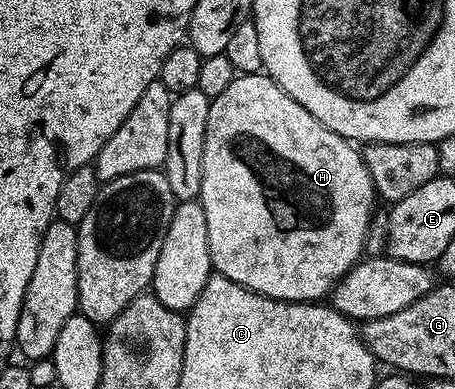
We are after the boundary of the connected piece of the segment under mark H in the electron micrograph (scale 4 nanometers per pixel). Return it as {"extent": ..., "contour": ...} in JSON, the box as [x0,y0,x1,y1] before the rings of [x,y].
{"extent":[200,73,376,303],"contour":[[[265,73],[238,75],[232,81],[232,85],[228,85],[228,89],[220,93],[220,97],[210,100],[208,129],[204,137],[204,169],[202,170],[200,202],[204,209],[204,217],[208,221],[211,268],[217,274],[244,285],[249,291],[255,291],[273,299],[283,299],[289,303],[313,303],[325,300],[329,296],[334,286],[363,258],[370,219],[376,210],[374,182],[364,165],[361,150],[351,140],[340,137],[319,119],[312,117],[312,113],[308,113],[304,105],[300,105],[280,84],[275,83]]]}

